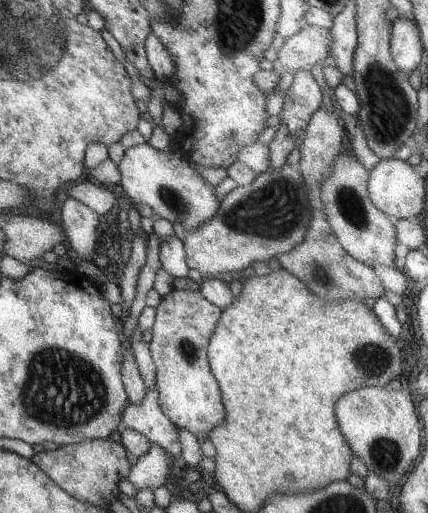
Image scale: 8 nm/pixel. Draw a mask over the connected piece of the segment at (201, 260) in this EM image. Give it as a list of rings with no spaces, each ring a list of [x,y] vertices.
[[[284,165],[277,171],[266,171],[248,186],[238,186],[226,195],[217,213],[184,237],[185,253],[189,269],[198,270],[204,277],[223,273],[240,272],[250,264],[270,263],[276,255],[288,252],[294,245],[304,241],[311,224],[311,209],[314,202],[307,197],[302,174],[296,166]]]

